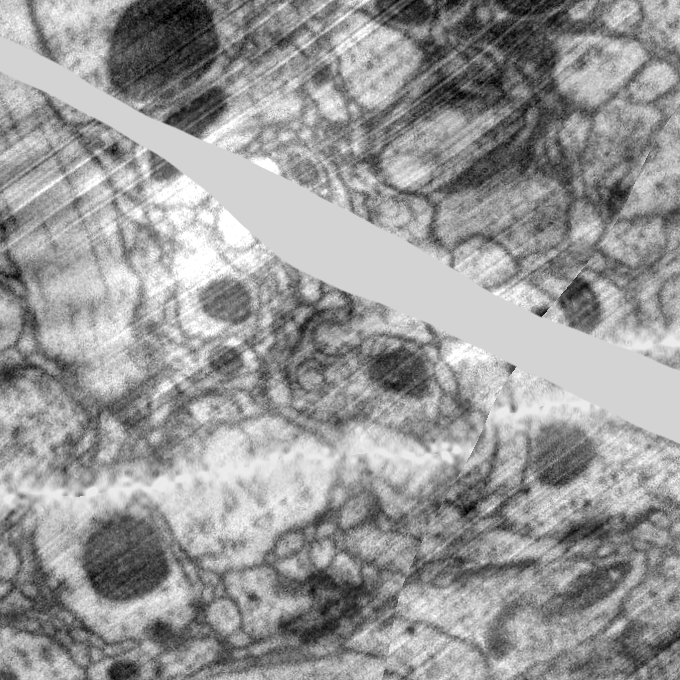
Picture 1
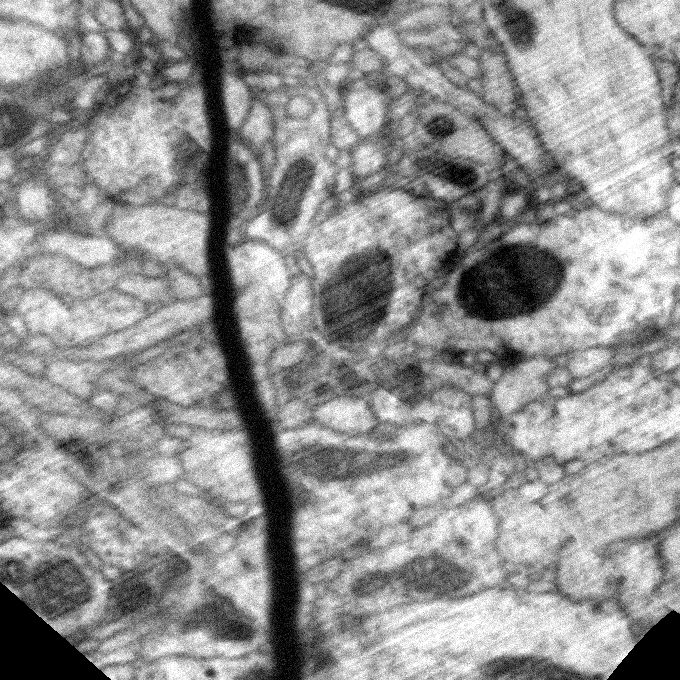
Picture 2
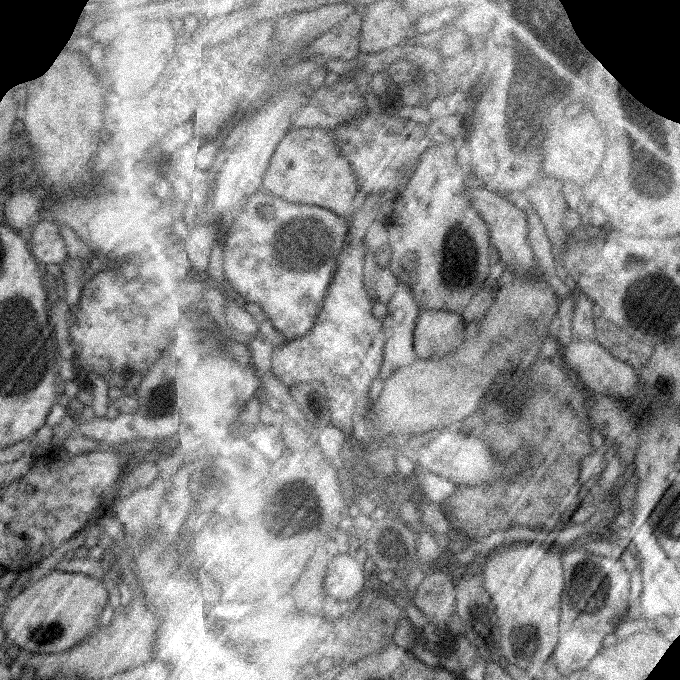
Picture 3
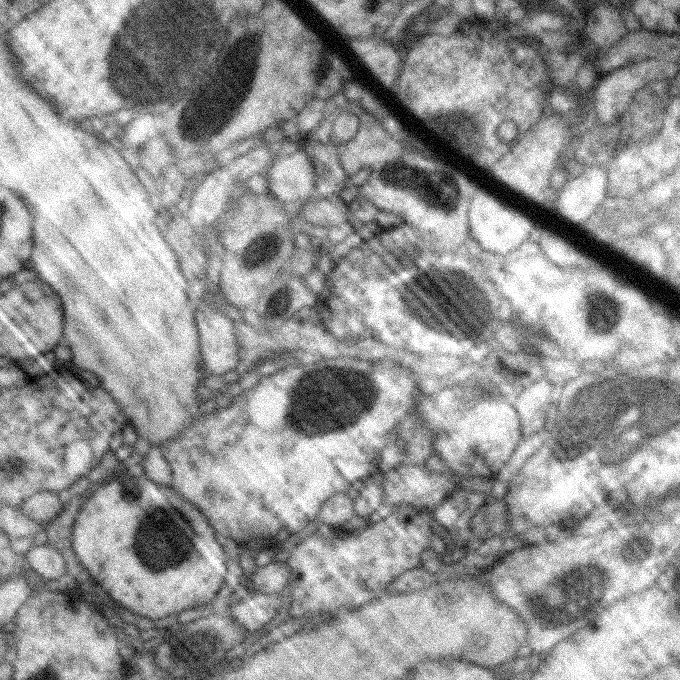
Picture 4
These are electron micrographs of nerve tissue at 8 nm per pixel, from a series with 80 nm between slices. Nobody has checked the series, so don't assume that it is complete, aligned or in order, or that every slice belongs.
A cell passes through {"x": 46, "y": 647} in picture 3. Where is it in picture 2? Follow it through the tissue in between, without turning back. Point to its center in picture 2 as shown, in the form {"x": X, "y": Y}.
{"x": 656, "y": 8}

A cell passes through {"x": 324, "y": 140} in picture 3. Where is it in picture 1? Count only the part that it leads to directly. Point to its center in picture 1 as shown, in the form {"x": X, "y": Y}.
{"x": 511, "y": 452}

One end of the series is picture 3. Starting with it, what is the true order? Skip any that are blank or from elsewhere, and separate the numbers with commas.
3, 1, 4, 2

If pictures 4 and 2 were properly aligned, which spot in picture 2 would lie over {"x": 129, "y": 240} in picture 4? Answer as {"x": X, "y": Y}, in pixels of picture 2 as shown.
{"x": 528, "y": 26}

